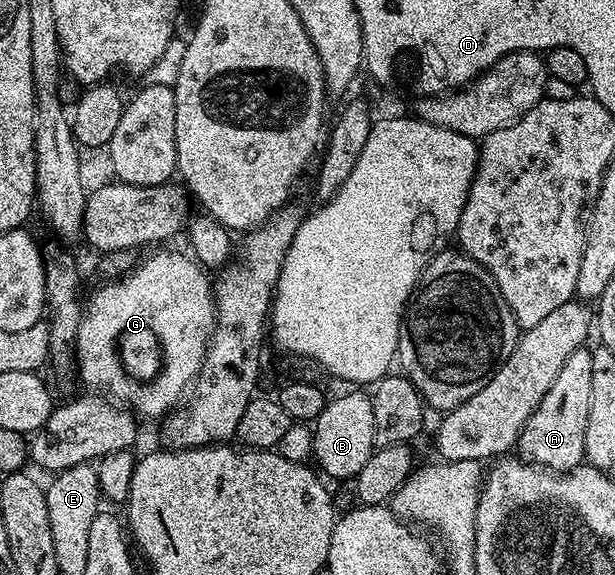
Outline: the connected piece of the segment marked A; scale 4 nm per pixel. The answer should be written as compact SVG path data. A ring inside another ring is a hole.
M587 346L570 353L570 361L562 365L562 373L554 377L550 393L542 397L538 409L526 421L518 440L519 458L548 468L549 471L567 472L585 462L584 438L586 421L590 421L590 372L592 353Z

